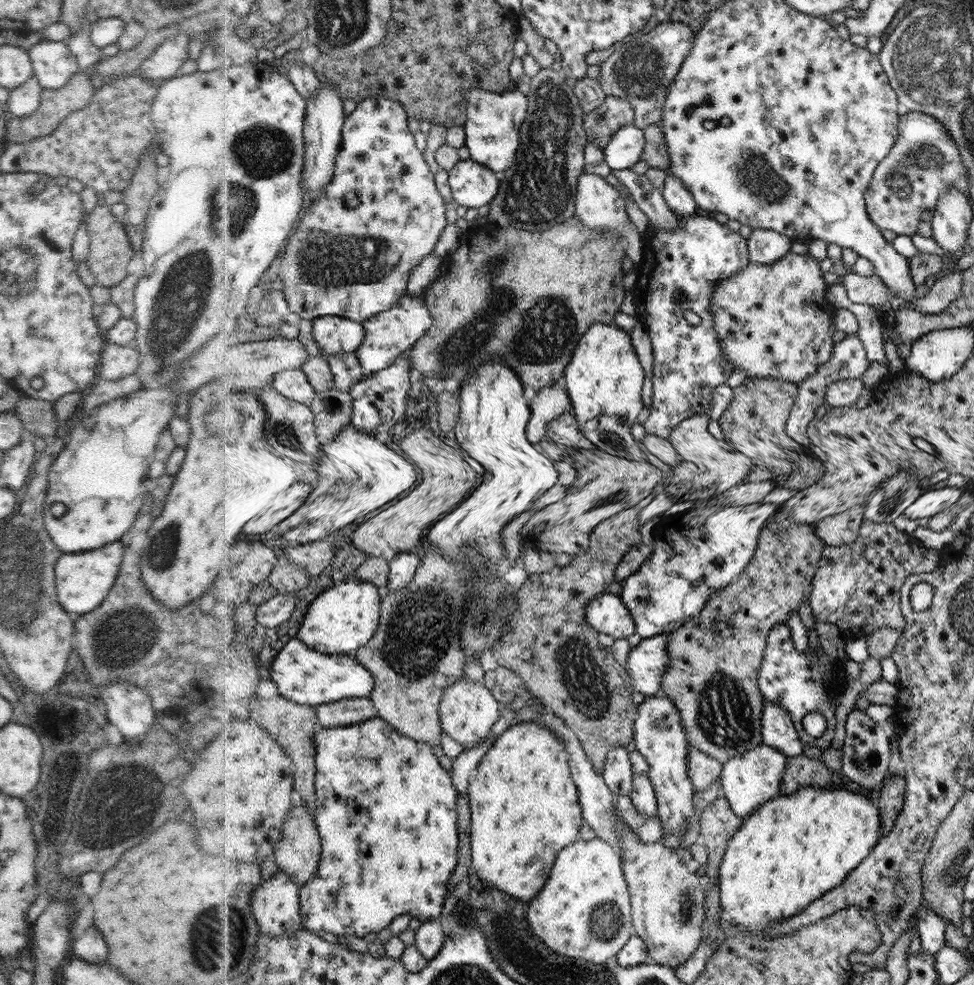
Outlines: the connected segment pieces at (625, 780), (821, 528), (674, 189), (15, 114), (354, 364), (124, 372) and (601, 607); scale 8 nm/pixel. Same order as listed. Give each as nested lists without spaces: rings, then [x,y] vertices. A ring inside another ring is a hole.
[[[626,746],[616,747],[607,756],[602,773],[605,786],[615,796],[631,795],[633,771]]]
[[[862,505],[854,506],[840,514],[822,518],[816,523],[816,530],[819,531],[820,538],[824,539],[828,546],[854,543],[860,532],[860,524],[864,520],[862,514],[864,514],[864,507]]]
[[[668,175],[665,178],[665,185],[661,193],[660,198],[677,216],[686,218],[686,216],[692,216],[699,211],[695,196],[684,186],[684,182],[680,182],[680,178],[676,178],[676,176]]]
[[[34,75],[18,88],[12,89],[7,100],[9,117],[14,120],[29,117],[38,108],[42,91]]]
[[[357,352],[330,354],[327,358],[334,374],[336,388],[350,391],[352,386],[367,379]]]
[[[108,342],[101,353],[97,377],[118,380],[136,373],[140,364],[140,353],[136,344],[118,345]]]
[[[609,592],[588,602],[587,621],[590,628],[614,639],[627,639],[636,632],[635,619],[626,603],[619,595]]]

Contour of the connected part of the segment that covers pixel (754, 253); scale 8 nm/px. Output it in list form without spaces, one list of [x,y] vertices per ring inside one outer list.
[[[753,229],[748,238],[750,262],[771,264],[790,251],[793,241],[773,230]]]

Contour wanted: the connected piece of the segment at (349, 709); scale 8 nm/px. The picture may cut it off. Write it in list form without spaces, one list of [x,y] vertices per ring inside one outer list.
[[[350,698],[319,707],[320,722],[328,728],[364,724],[380,714],[372,698]]]

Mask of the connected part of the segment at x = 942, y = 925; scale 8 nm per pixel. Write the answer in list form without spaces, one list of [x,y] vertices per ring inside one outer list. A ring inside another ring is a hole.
[[[930,907],[918,910],[917,930],[921,948],[930,954],[938,953],[947,944],[948,922],[943,916],[936,914]]]

